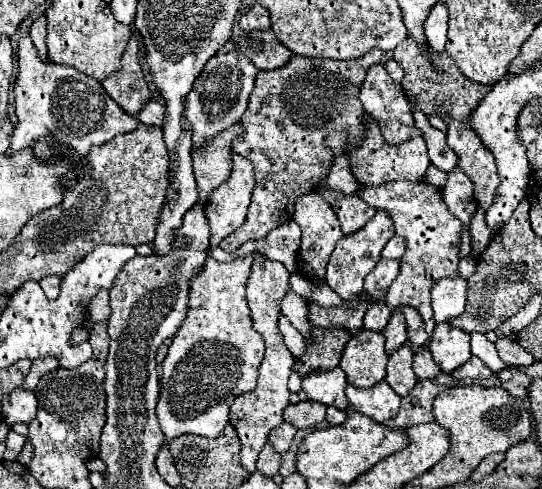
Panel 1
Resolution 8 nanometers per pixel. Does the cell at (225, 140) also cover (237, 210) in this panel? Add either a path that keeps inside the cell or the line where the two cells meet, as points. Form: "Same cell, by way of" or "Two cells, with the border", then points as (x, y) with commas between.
Two cells, with the border (204, 205), (209, 199), (211, 192), (219, 188), (221, 184), (226, 183), (231, 177), (234, 153)

